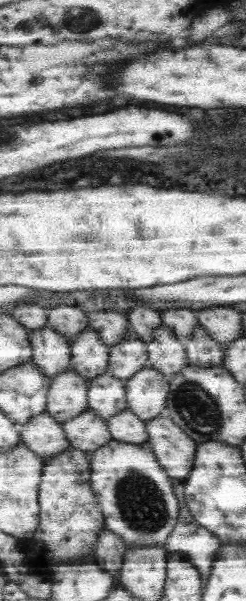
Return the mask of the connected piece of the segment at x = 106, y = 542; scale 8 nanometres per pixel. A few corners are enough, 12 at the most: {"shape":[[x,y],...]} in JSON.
{"shape":[[105,529],[97,544],[96,559],[119,577],[128,543]]}

